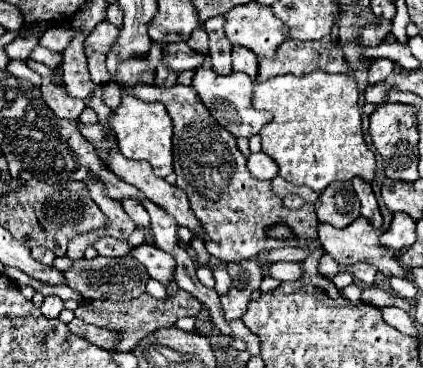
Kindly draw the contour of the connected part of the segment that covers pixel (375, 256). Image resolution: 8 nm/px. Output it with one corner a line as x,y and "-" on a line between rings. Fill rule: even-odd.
362,216
356,218
350,226
346,228
334,228
334,226
328,226
324,222
318,224
318,240
322,244
322,248
338,262
338,264
344,264
344,266
352,266
356,262
368,262
368,264
374,264
384,276
400,276
400,278
406,278
406,268
394,258
394,252
390,252
388,248
384,248
380,244
380,230
376,230
374,226
370,226

